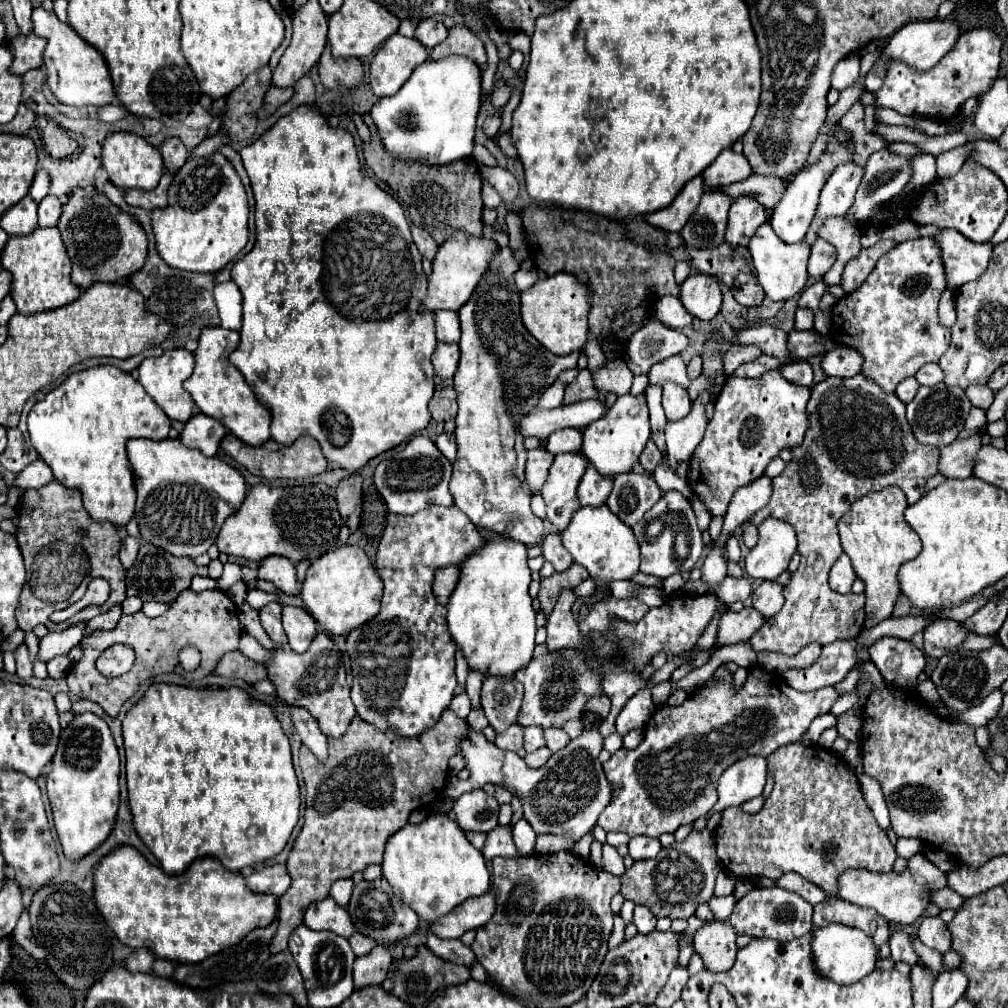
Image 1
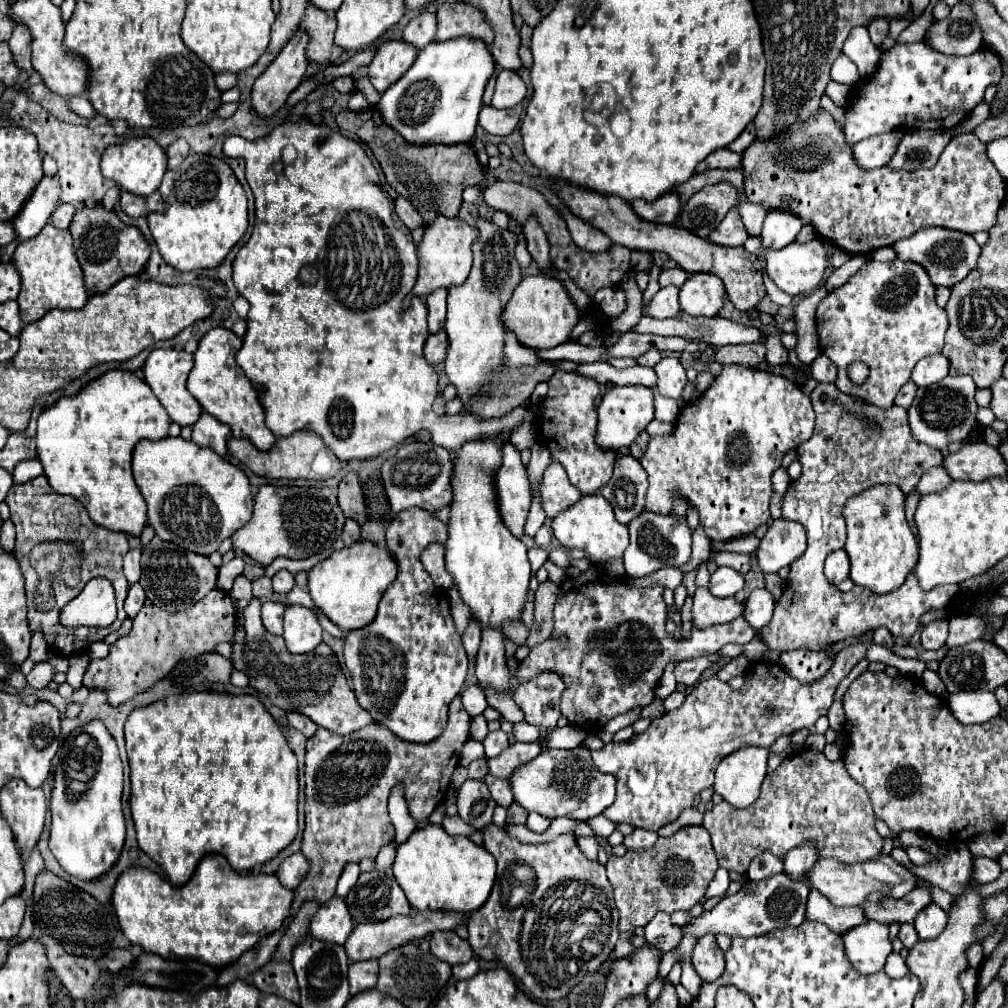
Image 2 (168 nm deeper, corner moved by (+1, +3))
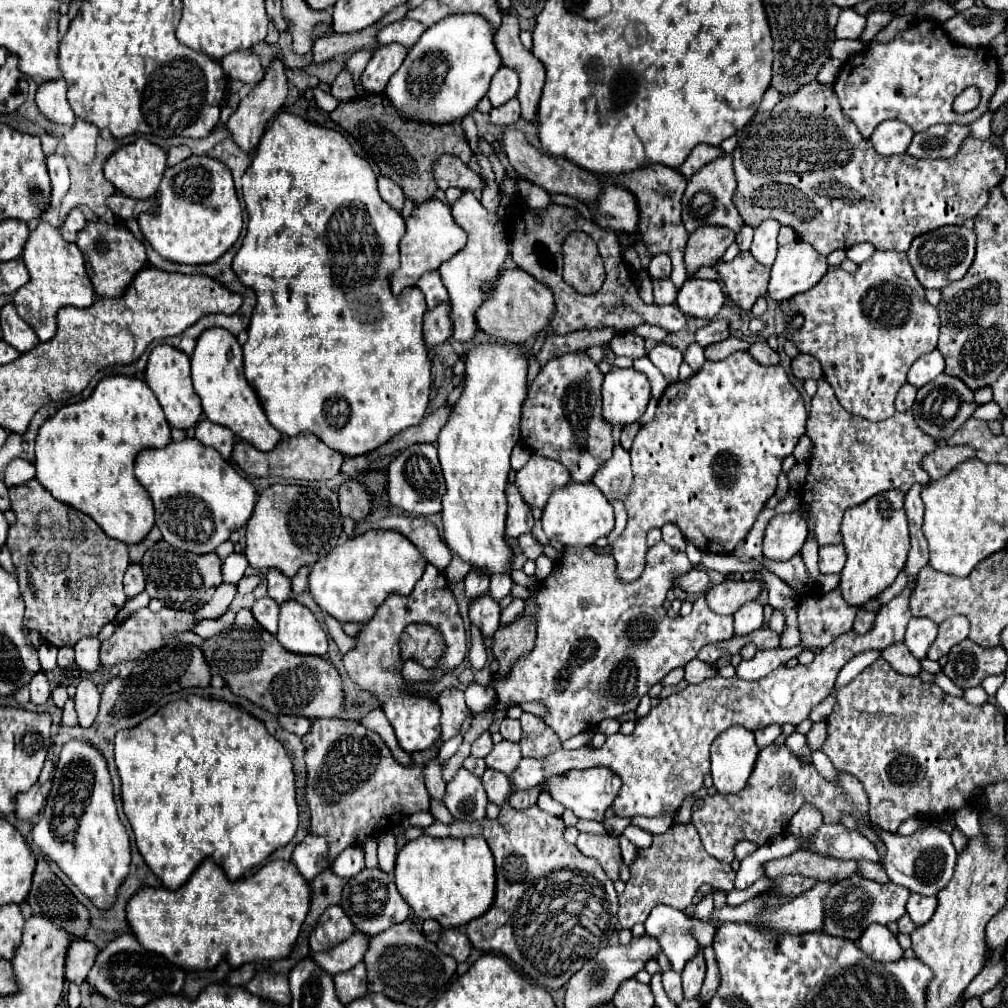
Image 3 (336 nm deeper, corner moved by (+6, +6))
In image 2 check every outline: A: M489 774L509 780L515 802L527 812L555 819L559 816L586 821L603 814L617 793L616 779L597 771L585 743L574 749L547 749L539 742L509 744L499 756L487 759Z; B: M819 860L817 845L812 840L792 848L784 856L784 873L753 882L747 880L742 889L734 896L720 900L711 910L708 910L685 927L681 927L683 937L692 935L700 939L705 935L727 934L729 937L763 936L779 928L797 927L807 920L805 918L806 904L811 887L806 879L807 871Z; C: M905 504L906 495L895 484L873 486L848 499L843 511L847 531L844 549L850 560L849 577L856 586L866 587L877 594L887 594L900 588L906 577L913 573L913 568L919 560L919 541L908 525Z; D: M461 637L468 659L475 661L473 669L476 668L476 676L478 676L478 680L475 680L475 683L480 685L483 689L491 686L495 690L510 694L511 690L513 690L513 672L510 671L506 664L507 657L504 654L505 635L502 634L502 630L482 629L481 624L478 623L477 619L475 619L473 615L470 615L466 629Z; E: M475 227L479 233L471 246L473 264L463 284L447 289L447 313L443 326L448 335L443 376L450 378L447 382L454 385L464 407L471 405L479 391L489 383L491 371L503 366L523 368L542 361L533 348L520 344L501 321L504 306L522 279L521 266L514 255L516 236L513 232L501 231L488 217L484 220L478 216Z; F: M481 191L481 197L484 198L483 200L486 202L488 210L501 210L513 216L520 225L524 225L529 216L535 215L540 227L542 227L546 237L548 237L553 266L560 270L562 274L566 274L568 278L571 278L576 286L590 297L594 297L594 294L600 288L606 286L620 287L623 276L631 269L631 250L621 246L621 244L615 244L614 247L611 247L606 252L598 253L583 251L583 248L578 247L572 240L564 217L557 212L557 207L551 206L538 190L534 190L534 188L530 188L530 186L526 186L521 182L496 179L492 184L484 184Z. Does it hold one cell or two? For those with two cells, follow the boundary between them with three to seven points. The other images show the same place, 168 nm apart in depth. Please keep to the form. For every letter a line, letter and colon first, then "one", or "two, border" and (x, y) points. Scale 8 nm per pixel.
A: two, border (544, 748), (528, 763), (517, 767), (509, 779)
B: two, border (784, 874), (796, 879), (808, 885)
C: one
D: two, border (483, 629), (480, 632), (479, 646), (474, 660)
E: one
F: one

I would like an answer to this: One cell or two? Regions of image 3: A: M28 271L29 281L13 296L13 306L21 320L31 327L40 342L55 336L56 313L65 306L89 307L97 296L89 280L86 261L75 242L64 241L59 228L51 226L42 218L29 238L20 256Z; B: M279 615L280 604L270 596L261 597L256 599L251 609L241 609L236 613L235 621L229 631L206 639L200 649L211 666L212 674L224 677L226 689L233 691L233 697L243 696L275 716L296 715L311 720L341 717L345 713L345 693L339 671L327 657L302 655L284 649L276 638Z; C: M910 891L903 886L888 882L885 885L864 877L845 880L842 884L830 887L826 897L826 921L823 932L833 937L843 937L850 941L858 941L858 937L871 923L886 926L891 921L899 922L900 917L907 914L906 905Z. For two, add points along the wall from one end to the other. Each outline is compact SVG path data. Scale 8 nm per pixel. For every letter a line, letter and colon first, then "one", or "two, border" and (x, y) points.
A: one
B: two, border (250, 609), (252, 616), (267, 630), (275, 634)
C: one

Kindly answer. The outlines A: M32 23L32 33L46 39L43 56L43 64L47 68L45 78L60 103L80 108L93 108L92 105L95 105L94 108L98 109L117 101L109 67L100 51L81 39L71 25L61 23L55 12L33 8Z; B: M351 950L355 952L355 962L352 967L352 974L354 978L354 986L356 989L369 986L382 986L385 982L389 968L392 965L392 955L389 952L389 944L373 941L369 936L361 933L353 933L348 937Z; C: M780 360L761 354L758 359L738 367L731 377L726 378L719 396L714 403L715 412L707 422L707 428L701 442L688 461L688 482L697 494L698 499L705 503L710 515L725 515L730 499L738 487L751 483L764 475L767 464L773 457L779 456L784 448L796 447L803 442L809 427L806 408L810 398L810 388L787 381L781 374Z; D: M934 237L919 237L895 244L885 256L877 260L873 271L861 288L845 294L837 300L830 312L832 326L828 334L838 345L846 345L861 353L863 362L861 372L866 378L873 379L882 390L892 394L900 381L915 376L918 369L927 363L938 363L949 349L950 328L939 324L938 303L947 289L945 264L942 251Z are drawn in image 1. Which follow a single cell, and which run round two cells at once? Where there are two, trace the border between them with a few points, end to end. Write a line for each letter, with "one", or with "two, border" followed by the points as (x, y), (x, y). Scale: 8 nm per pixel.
A: one
B: two, border (387, 946), (377, 944), (369, 952), (356, 957)
C: two, border (778, 368), (765, 371), (756, 377), (734, 375)
D: one

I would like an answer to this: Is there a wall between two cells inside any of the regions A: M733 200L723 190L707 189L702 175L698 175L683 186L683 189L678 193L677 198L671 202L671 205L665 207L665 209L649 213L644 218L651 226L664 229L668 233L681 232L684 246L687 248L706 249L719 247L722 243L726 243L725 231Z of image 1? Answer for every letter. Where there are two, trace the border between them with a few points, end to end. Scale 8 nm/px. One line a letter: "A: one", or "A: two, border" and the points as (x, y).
A: two, border (707, 189), (698, 200), (694, 210), (680, 231)

